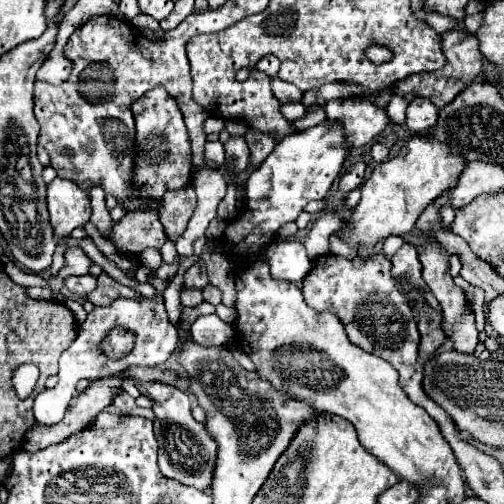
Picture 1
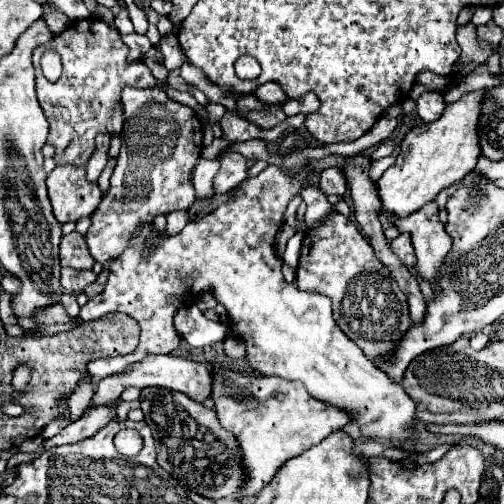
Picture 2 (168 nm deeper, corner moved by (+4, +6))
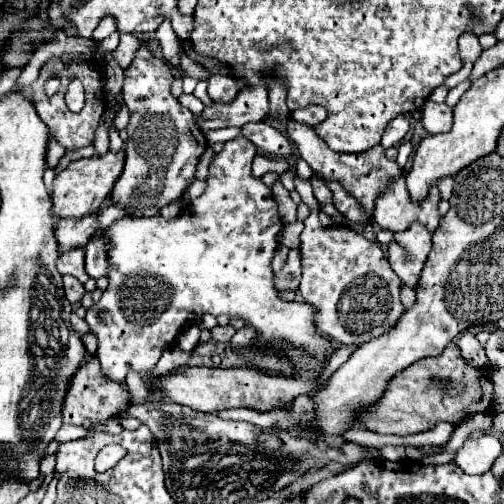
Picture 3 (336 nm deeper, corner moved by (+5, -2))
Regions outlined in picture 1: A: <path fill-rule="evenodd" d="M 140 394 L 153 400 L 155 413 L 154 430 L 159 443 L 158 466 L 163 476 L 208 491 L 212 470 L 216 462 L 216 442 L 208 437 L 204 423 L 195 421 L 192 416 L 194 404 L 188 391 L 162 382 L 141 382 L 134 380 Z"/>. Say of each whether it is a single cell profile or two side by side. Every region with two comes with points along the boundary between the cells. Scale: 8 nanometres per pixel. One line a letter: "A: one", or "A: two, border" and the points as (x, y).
A: one

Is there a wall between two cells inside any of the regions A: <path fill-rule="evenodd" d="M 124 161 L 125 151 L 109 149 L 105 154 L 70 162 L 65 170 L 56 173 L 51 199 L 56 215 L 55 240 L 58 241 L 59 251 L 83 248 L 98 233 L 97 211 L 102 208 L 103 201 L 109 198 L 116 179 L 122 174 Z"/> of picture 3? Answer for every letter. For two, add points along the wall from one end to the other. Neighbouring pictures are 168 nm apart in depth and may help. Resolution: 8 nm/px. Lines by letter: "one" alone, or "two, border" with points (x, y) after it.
A: two, border (96, 213), (90, 212), (79, 219), (56, 219)

